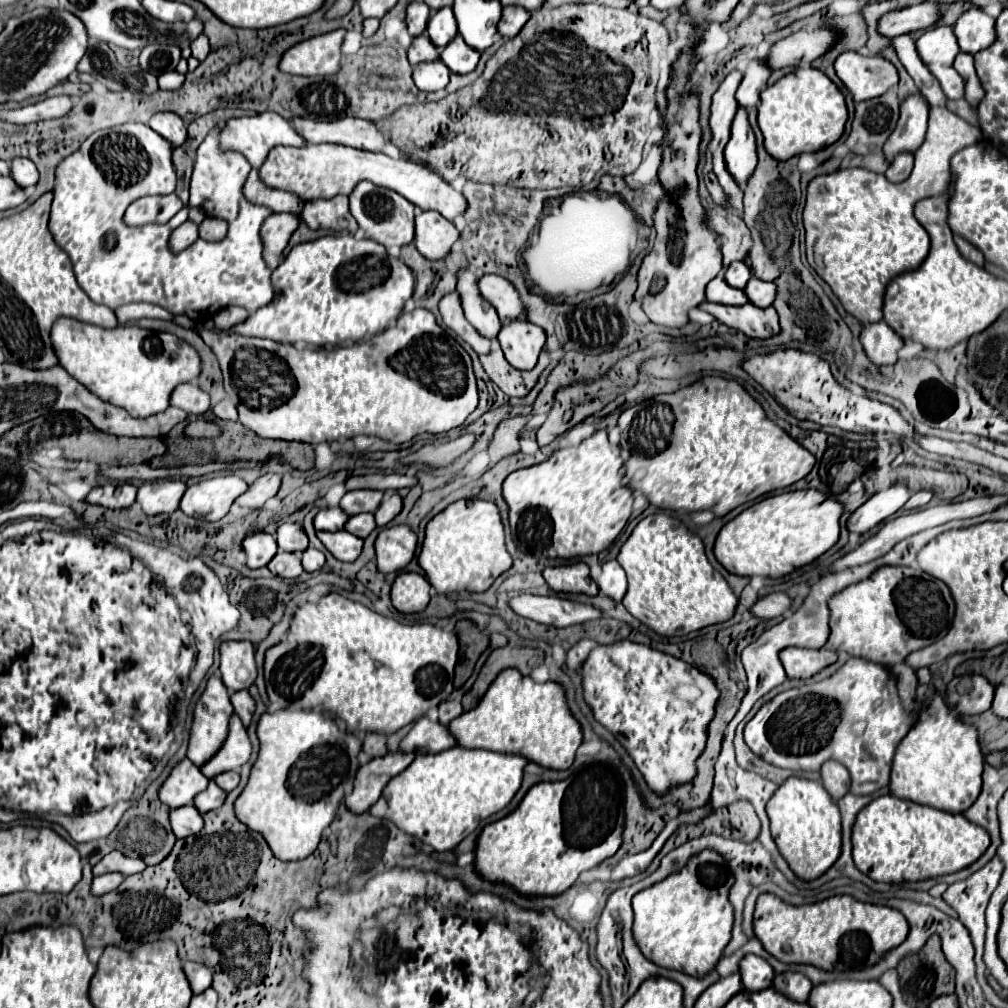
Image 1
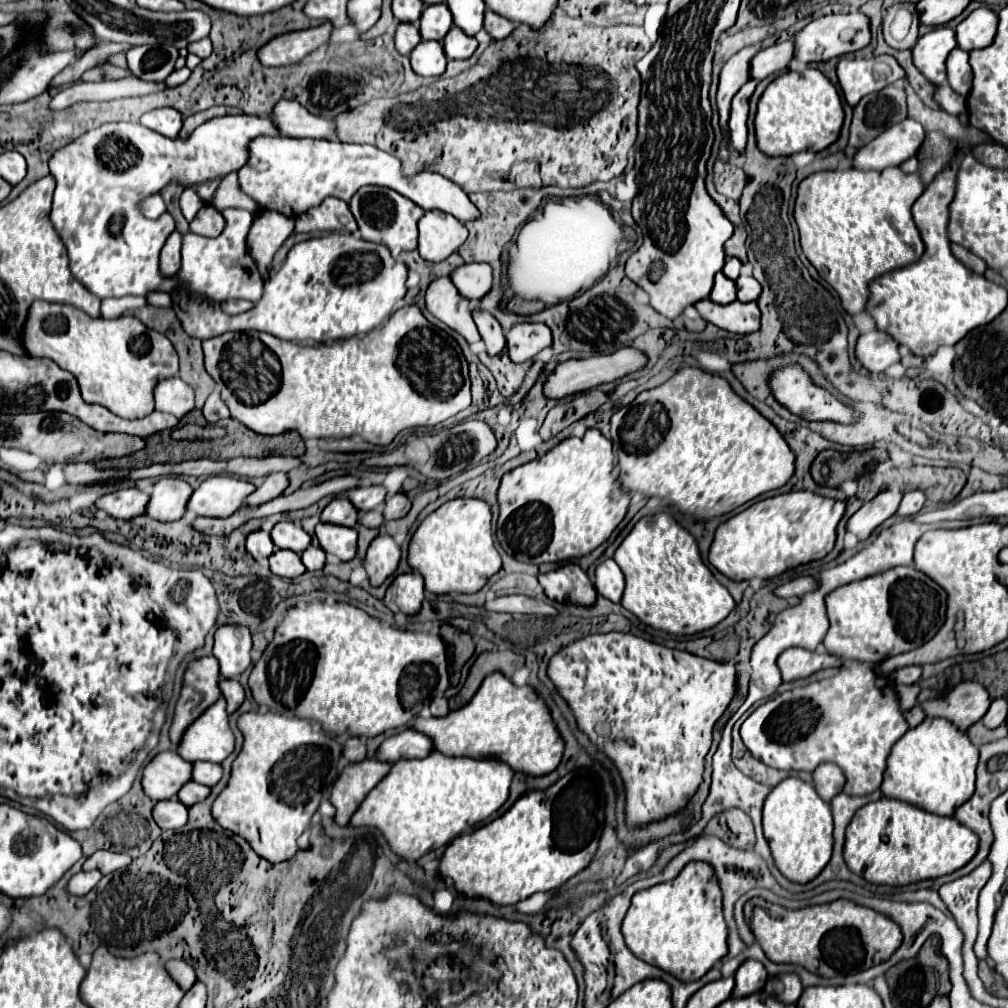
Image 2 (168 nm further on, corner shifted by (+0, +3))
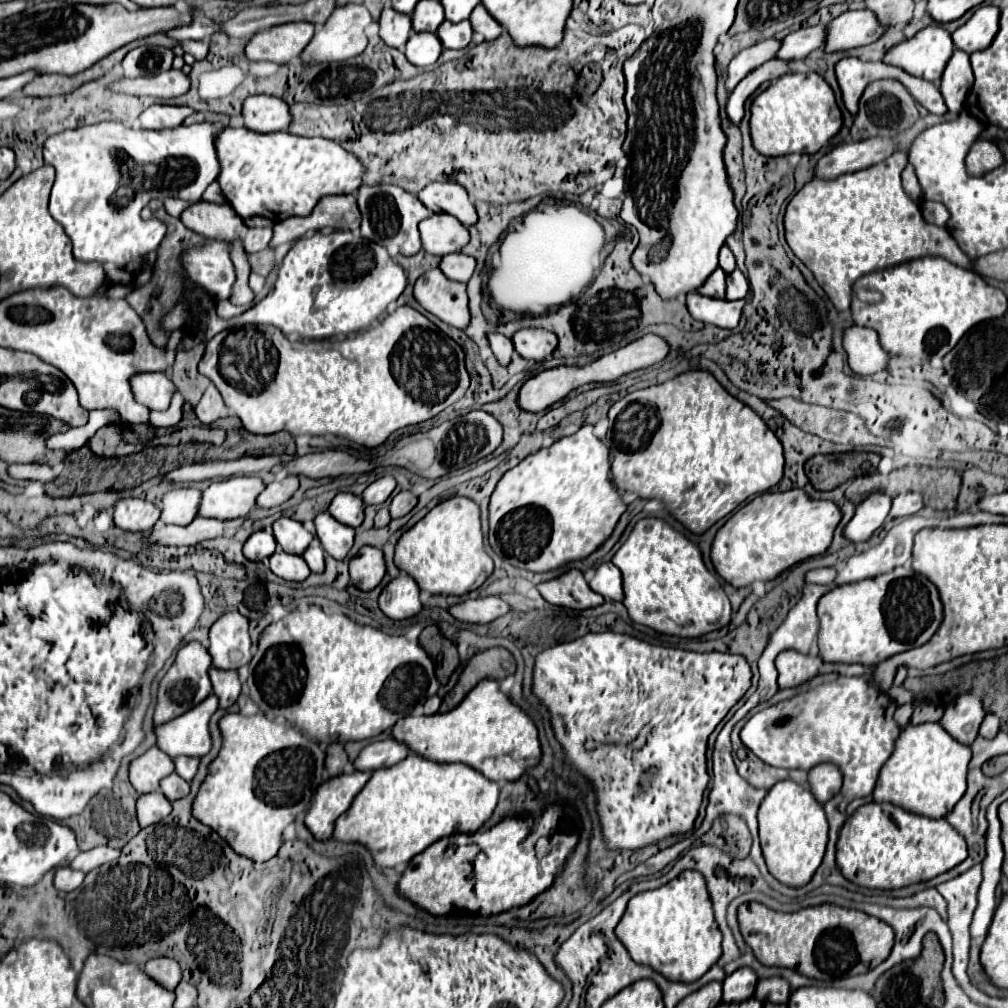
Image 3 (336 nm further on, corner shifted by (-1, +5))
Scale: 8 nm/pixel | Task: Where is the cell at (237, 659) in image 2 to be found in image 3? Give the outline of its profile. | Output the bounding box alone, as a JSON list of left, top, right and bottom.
[209,611,251,669]

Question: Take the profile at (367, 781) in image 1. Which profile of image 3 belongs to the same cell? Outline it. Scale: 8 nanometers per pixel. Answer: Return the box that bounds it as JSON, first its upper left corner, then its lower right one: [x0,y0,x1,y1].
[305,771,369,841]

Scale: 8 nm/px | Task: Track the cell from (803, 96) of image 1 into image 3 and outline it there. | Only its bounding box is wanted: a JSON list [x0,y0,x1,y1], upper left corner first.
[751,71,841,157]

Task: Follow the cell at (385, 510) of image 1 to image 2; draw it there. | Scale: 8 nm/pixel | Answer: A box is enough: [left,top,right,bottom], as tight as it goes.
[382,493,412,521]

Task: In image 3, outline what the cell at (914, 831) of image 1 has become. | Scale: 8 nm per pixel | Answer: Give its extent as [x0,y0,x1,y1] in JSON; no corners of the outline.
[837,803,967,889]

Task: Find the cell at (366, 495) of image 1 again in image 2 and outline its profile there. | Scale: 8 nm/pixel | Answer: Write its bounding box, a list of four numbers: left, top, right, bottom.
[346,485,386,513]

